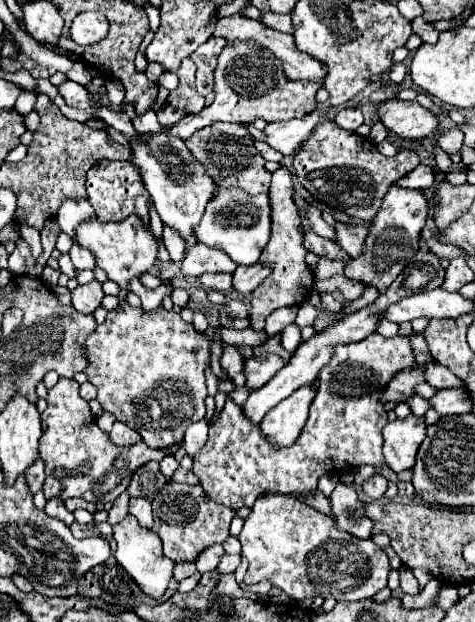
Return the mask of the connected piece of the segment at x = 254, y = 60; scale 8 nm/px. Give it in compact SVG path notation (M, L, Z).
M233 41L229 43L215 69L215 101L205 107L197 115L185 115L179 123L169 125L163 133L169 133L179 139L187 139L197 129L211 125L213 121L233 121L233 123L253 123L255 119L265 119L267 123L273 121L289 121L293 117L305 117L315 107L315 93L321 85L313 85L311 81L289 81L283 75L281 63L265 49L257 49L255 45Z

